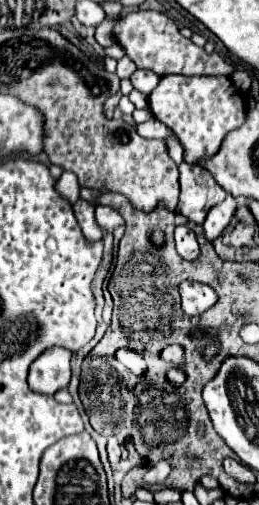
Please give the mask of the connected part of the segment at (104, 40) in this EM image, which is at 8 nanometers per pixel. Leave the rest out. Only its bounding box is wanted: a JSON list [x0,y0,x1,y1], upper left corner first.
[95,16,119,48]

